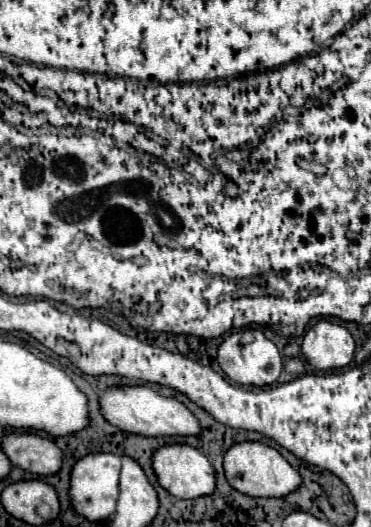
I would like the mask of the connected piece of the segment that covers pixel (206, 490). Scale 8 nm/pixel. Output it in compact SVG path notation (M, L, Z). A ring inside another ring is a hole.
M174 443L174 445L164 445L154 451L152 455L152 469L156 473L158 483L178 499L194 499L202 495L210 495L216 489L216 477L214 469L208 463L208 459L196 449L186 443Z

